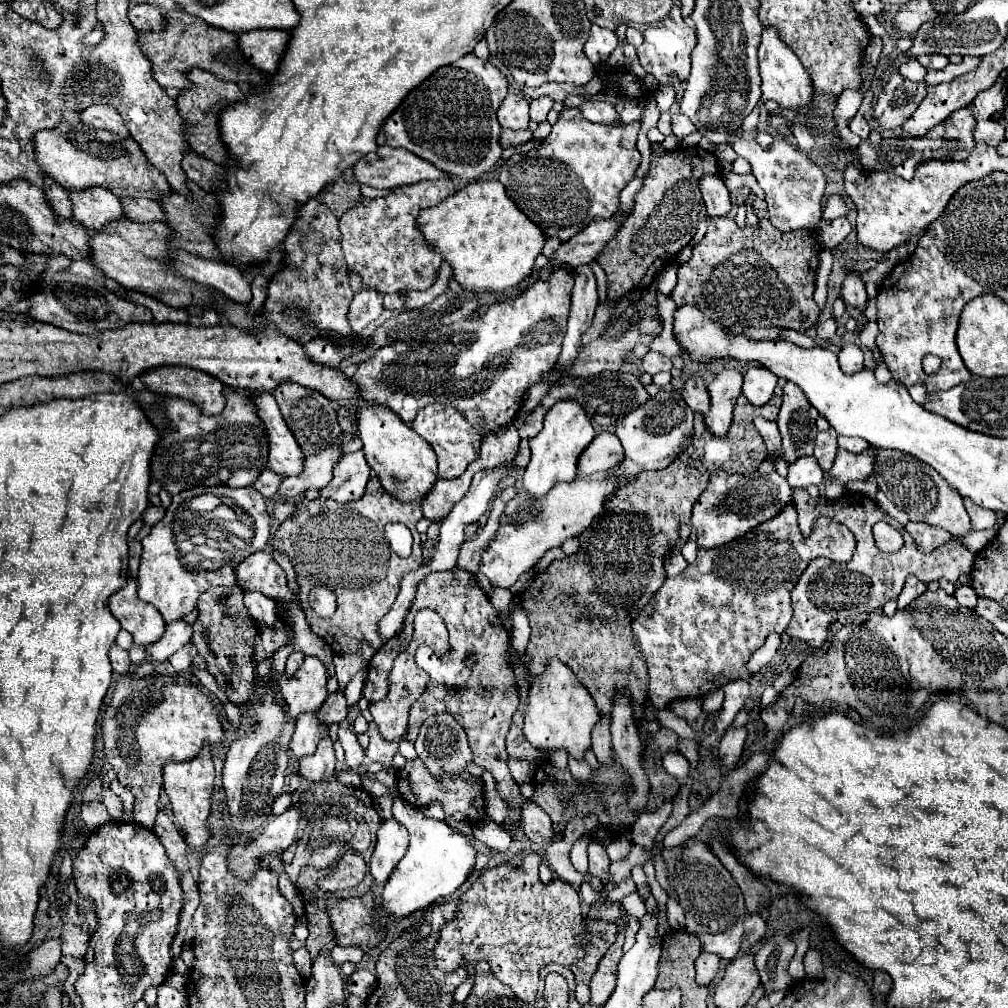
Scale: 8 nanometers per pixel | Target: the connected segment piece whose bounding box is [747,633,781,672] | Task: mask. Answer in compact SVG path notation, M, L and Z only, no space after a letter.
M770 633L765 640L765 644L761 648L757 648L757 652L751 654L751 660L747 662L747 670L759 672L769 660L773 659L780 644L781 636L777 633Z

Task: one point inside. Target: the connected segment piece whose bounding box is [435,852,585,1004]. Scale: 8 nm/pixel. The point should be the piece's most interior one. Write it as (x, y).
(508, 917)

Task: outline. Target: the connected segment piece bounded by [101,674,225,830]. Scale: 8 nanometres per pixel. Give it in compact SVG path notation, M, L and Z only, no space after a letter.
M153 674L141 680L131 680L131 676L117 680L111 704L103 714L101 736L105 756L115 768L119 782L135 794L135 822L151 830L157 816L157 790L163 782L163 766L193 760L203 746L223 746L225 730L215 702L189 678Z

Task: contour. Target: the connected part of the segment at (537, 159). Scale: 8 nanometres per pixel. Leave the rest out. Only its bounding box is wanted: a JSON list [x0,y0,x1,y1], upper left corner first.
[501,108,641,240]

